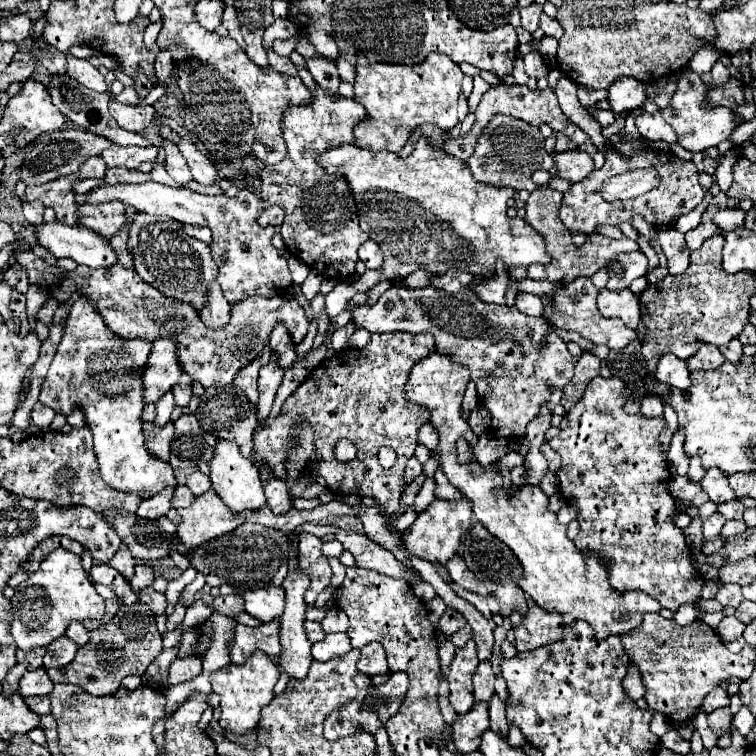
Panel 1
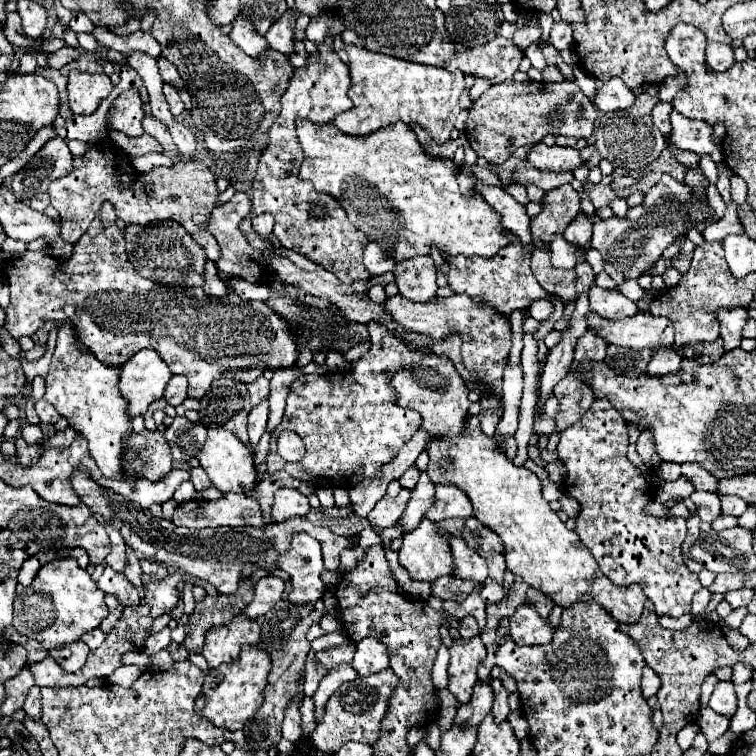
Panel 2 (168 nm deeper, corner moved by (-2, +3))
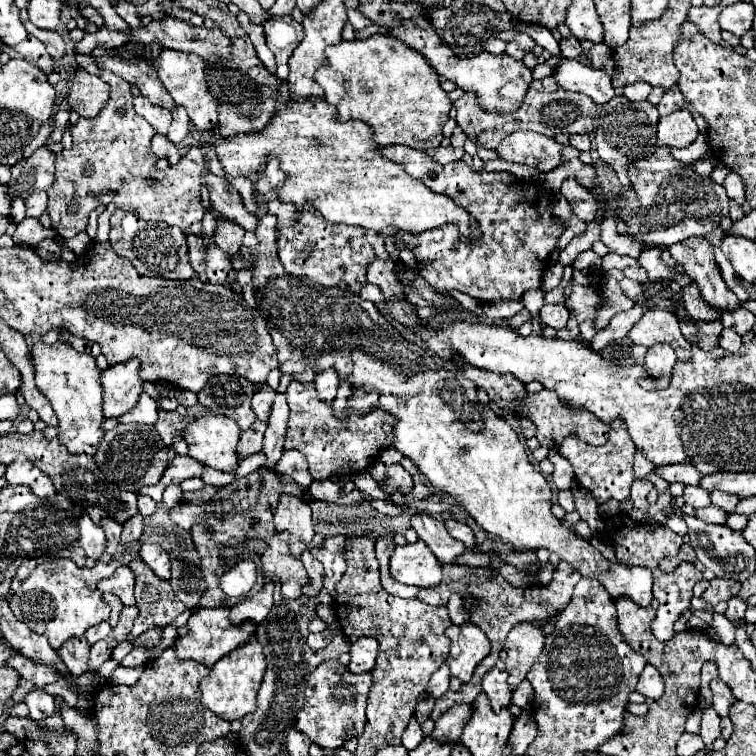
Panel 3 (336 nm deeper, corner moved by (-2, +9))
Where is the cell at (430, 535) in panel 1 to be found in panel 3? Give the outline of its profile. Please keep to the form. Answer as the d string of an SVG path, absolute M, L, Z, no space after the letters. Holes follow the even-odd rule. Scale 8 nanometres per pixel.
M407 543L403 547L395 547L391 555L391 575L405 585L417 587L435 587L441 583L443 565L431 553L431 549L421 543Z

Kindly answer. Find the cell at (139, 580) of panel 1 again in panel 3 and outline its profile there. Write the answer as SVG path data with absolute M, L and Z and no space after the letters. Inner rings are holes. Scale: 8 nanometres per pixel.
M145 543L139 551L141 559L161 577L161 579L169 579L171 575L171 559L169 555L159 547L159 545L149 545Z

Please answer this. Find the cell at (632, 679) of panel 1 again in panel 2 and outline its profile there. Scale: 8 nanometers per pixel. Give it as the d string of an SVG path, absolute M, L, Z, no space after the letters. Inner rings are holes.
M645 667L643 669L643 679L641 679L641 693L643 693L643 697L645 699L653 697L659 691L659 687L661 687L661 679L657 677L657 673L653 669Z

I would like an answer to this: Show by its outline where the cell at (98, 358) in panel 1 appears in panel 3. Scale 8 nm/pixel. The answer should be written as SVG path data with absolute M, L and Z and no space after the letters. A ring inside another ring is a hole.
M41 341L31 349L35 363L35 383L37 389L51 401L59 417L59 439L69 447L71 453L95 455L99 441L105 431L101 423L103 415L103 391L101 391L101 369L95 363L95 357L77 353L71 345L57 341L53 345L43 345Z

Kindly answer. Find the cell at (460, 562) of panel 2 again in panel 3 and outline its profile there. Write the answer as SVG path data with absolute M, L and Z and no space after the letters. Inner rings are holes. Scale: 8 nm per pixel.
M419 513L411 519L411 527L417 531L419 539L423 539L433 555L443 563L443 565L453 565L457 559L465 553L465 545L453 537L447 535L447 529L441 519L435 519L431 515Z

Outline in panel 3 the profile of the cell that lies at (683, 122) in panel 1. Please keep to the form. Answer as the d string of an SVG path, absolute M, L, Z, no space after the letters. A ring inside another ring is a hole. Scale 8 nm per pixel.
M687 109L675 111L675 113L659 119L657 145L687 147L689 143L695 141L697 135L699 135L699 129L695 125L695 119L693 119L691 111L687 111Z

